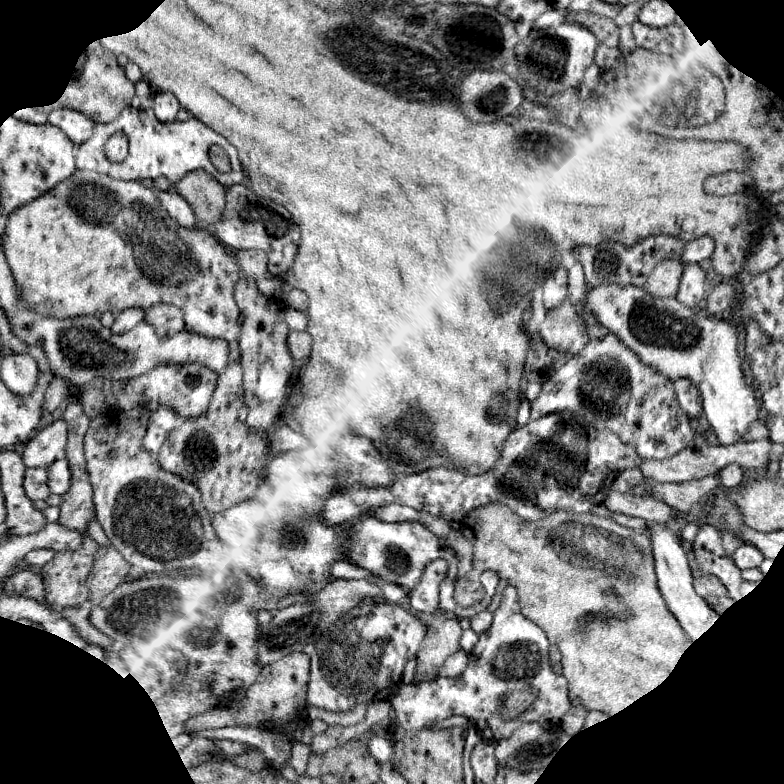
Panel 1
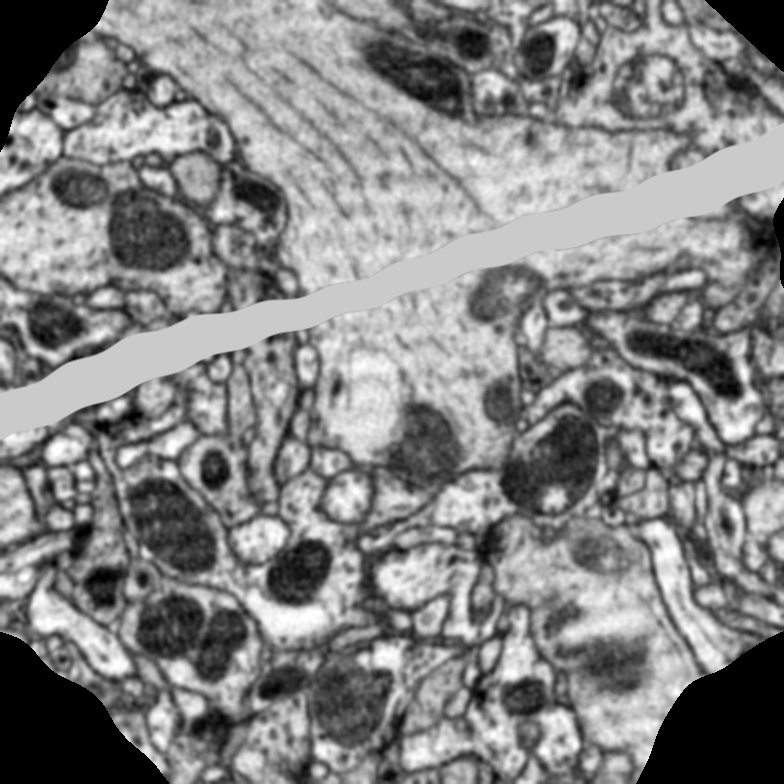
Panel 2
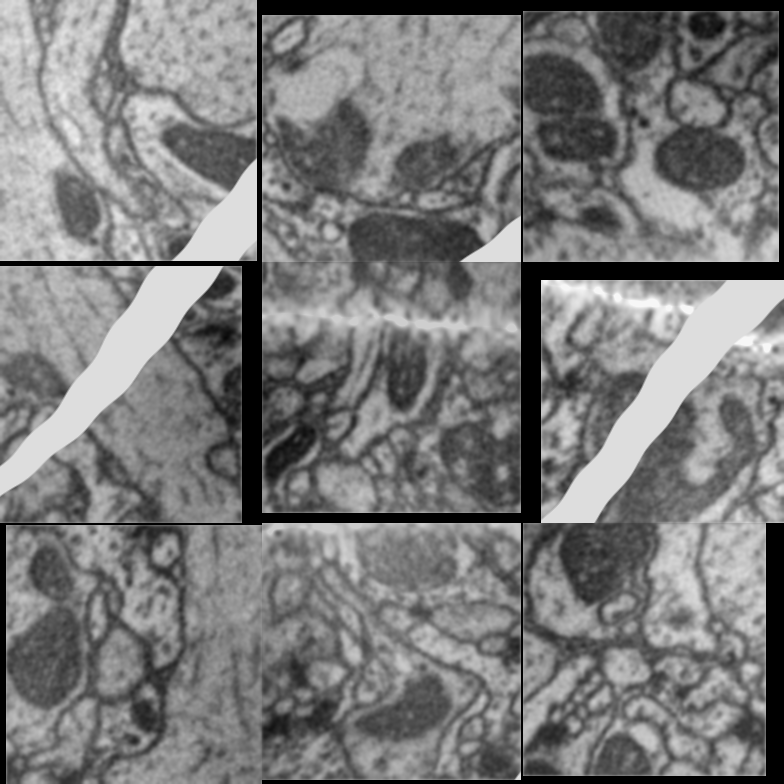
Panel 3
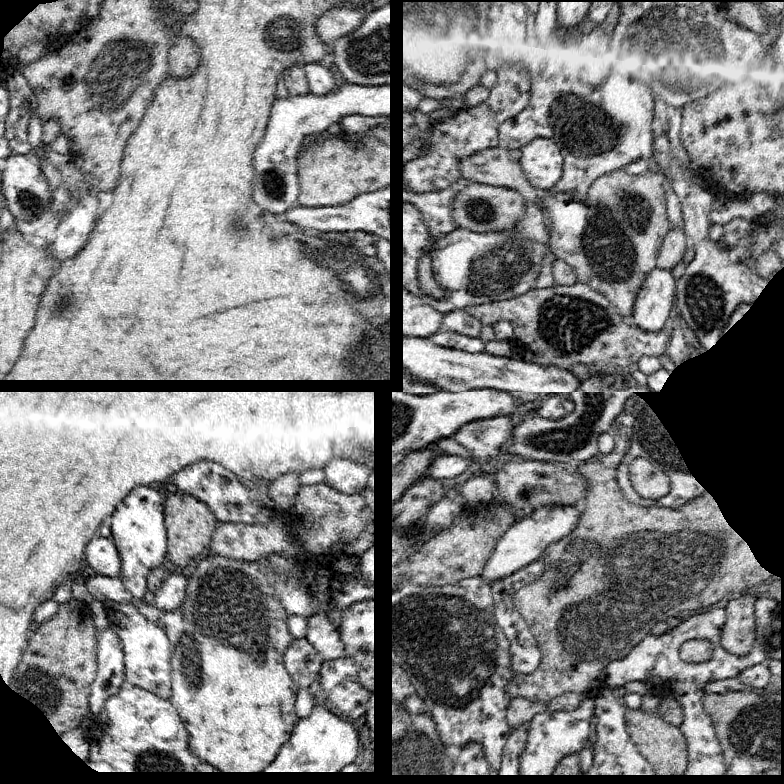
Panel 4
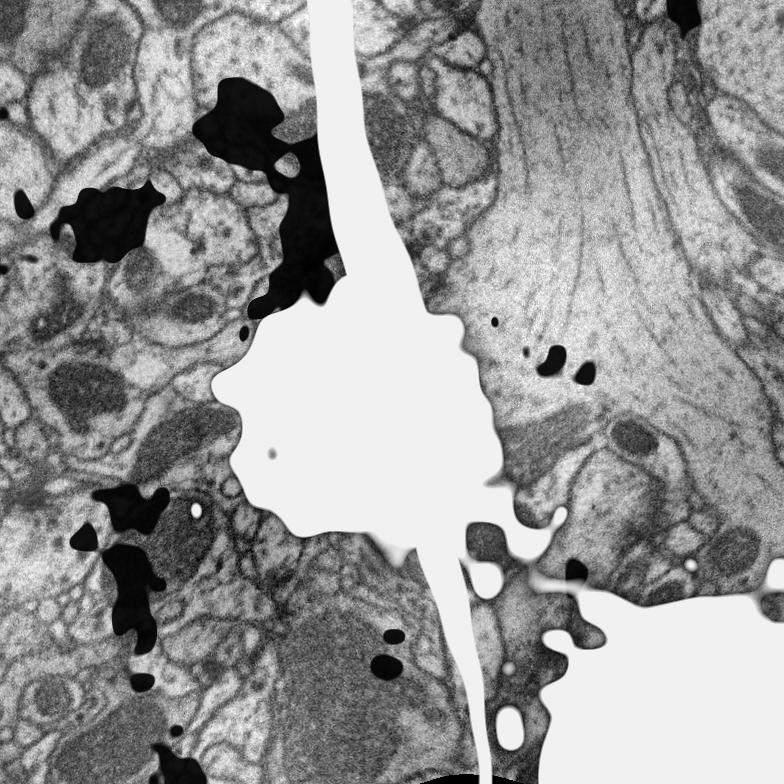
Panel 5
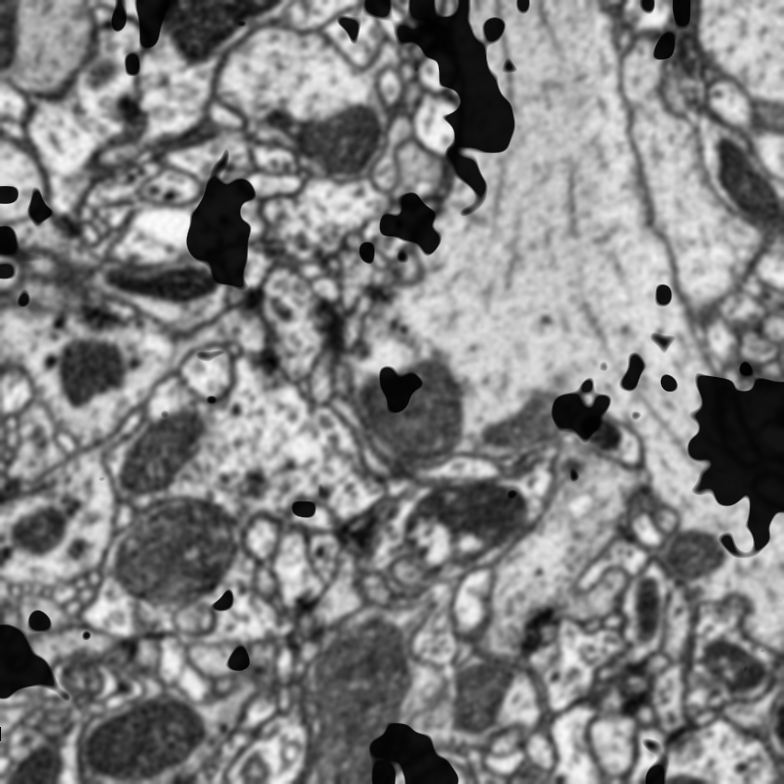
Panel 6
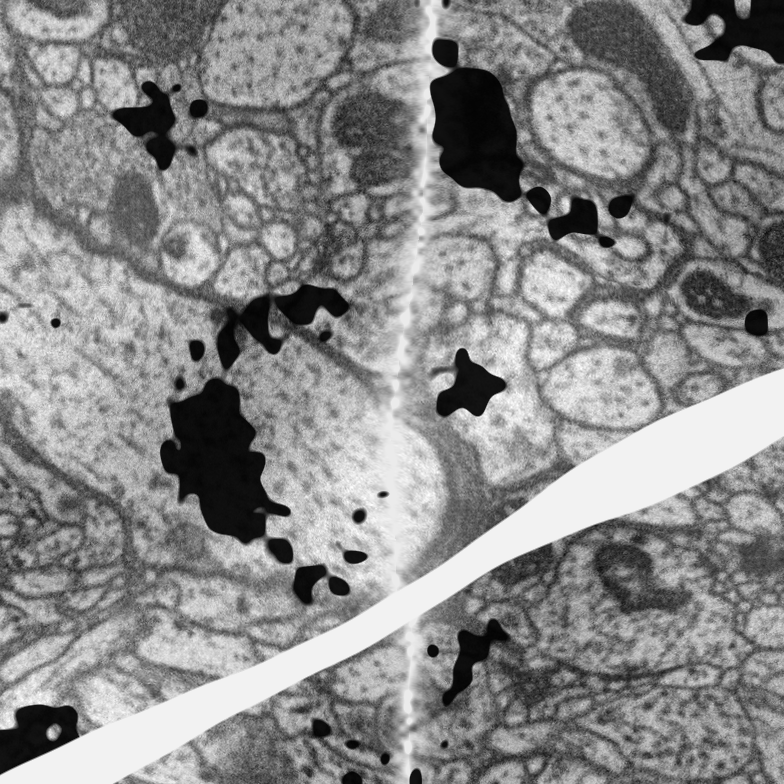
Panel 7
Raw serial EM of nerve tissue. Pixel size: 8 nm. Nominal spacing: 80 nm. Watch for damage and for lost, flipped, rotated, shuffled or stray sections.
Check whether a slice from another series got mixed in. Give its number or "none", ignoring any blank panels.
7

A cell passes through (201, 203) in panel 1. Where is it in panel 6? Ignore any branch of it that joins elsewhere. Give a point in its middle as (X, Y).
(420, 175)

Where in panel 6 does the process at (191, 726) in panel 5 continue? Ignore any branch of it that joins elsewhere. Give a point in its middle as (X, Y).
(265, 706)

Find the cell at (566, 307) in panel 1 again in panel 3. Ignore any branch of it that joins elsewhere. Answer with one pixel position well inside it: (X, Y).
(42, 483)

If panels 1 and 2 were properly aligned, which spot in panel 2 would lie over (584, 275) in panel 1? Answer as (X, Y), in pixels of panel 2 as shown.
(566, 303)

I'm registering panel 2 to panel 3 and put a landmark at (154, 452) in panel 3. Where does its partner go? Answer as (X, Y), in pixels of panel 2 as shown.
(635, 252)

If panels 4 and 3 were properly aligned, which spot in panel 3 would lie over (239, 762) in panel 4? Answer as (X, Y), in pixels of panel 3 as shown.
(724, 537)

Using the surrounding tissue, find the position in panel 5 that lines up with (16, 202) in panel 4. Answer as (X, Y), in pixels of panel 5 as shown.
(763, 260)

